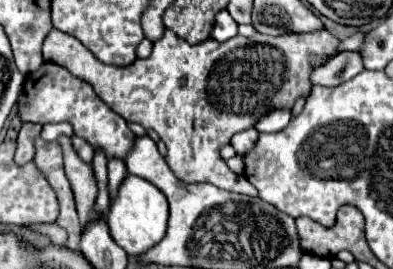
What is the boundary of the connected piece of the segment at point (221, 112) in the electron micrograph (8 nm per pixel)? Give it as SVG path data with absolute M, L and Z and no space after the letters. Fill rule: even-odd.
M56 28L44 40L44 60L64 64L74 76L90 82L96 94L118 112L128 122L138 122L148 130L156 130L160 140L168 146L166 162L172 172L184 182L208 182L228 192L238 192L248 196L257 196L257 189L242 174L234 174L220 156L220 148L230 144L236 132L252 128L270 108L292 108L294 100L310 96L310 76L316 68L320 68L328 58L332 58L338 50L340 40L332 36L328 30L314 34L284 34L284 36L266 36L254 34L252 38L234 36L226 42L206 40L190 46L186 40L166 30L164 36L154 42L154 50L150 58L136 60L130 66L116 68L102 64L86 50L74 36L58 32ZM188 76L186 84L180 84L180 78Z

